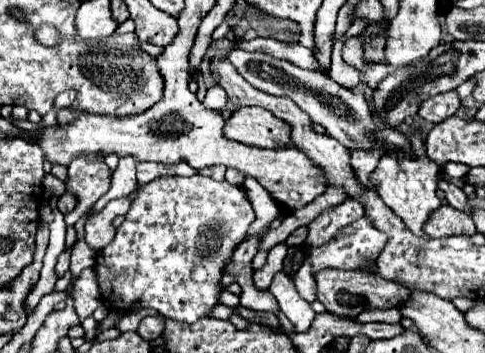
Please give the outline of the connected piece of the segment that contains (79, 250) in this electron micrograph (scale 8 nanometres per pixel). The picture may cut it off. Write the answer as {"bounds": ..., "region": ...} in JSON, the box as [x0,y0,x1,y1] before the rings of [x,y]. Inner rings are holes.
{"bounds":[69,209,95,289],"region":[[[91,209],[85,213],[78,221],[75,223],[75,231],[77,231],[77,243],[73,245],[73,251],[71,251],[71,283],[69,283],[69,289],[73,285],[73,281],[79,277],[79,273],[85,269],[85,267],[93,267],[95,263],[95,253],[91,251],[91,247],[87,247],[84,239],[84,225],[87,221]]]}

